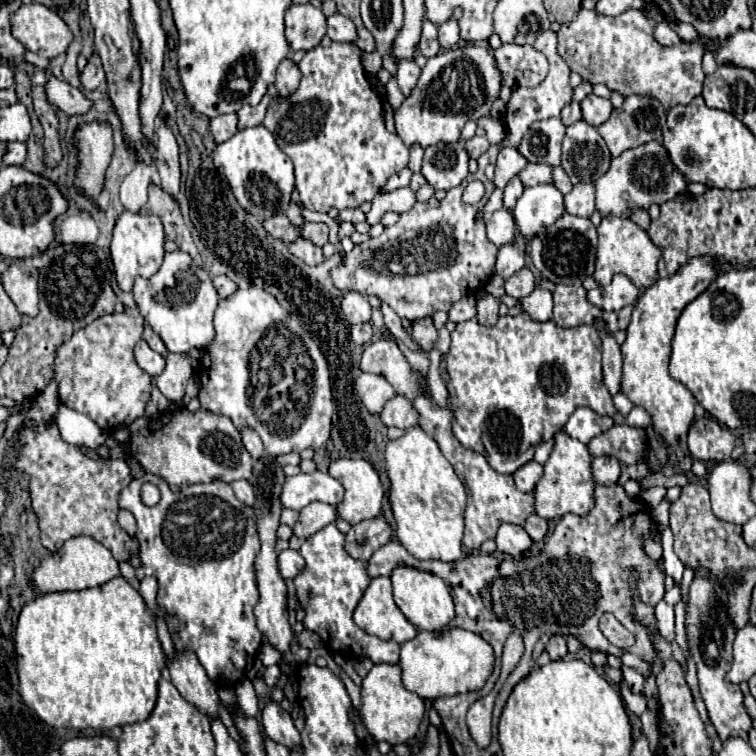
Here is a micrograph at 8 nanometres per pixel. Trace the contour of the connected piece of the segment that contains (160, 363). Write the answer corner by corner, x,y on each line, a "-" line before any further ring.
140,340
140,342
136,344
134,354
136,354
136,362
138,362
138,366
140,366
142,370
146,370
150,376
158,376
158,374
164,370
166,358
164,358
162,354
154,352
144,340

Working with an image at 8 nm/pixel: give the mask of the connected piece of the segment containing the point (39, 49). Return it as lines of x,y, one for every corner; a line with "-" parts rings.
36,2
24,4
12,16
12,34
26,46
26,50
46,60
64,54
72,42
72,32
64,20
50,8

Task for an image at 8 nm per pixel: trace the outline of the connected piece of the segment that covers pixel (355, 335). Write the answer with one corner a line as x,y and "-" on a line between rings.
368,322
352,326
350,338
352,338
354,344
366,344
366,342
370,342
370,338
372,338
372,326

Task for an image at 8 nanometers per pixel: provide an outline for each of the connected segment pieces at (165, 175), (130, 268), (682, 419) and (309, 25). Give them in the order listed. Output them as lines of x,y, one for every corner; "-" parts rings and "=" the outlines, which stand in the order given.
162,122
156,130
156,168
160,174
160,186
168,194
176,196
180,188
180,162
178,144
172,130
=
122,212
120,218
116,220
114,226
114,236
110,244
112,252
112,264
116,272
116,280
122,292
130,292
134,286
134,280
138,276
150,278
158,272
162,258
164,258
164,230
160,224
158,216
148,216
148,214
132,214
132,212
=
710,256
692,258
686,266
682,266
674,276
658,278
650,288
644,290
642,298
636,300
632,320
628,324
628,336
622,344
622,380
620,392
634,404
644,408
650,414
650,422
654,432
660,434
666,448
674,446
680,436
684,436
694,420
694,404
696,398
692,392
672,380
668,374
670,360
670,342
674,336
674,326
688,302
692,302
698,294
702,294
708,284
716,278
716,264
=
292,4
286,12
286,40
292,50
312,50
326,34
326,16
312,4

